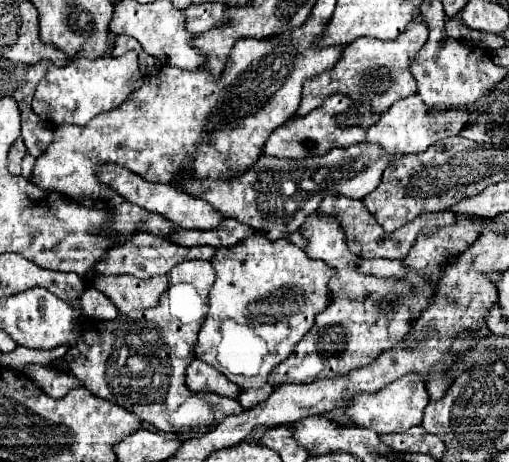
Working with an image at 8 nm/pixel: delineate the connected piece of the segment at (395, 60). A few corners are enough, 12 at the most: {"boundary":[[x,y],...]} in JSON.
{"boundary":[[429,29],[359,37],[305,85],[297,115],[335,93],[383,113],[417,93],[411,63]]}

